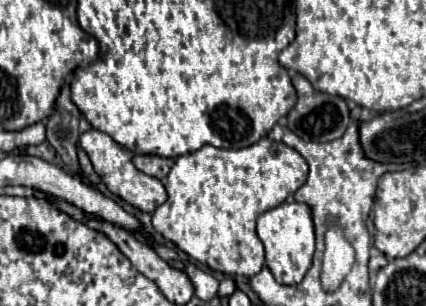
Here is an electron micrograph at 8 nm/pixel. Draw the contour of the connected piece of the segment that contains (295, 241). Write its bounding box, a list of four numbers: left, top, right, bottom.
[257,202,315,284]

